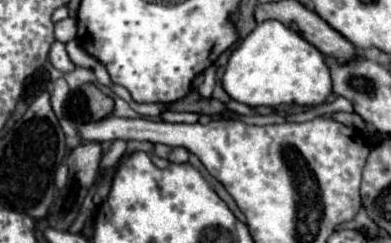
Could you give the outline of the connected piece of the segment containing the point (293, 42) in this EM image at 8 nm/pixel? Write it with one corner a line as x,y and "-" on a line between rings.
266,20
258,24
238,44
226,64
222,82
230,98
248,106
318,106
332,92
332,78
326,56
280,20

